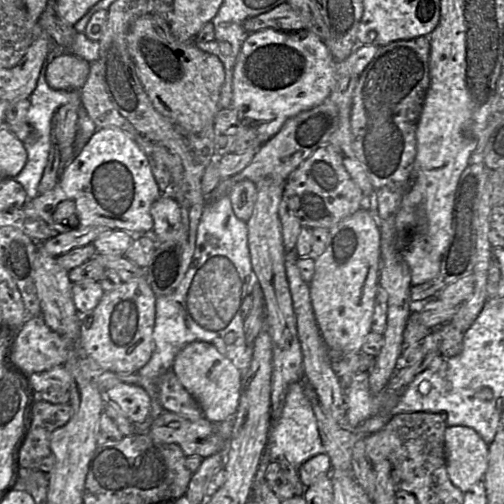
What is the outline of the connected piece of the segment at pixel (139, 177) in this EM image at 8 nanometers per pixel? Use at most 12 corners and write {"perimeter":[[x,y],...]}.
{"perimeter":[[97,129],[21,209],[58,233],[150,235],[161,191],[124,131]]}

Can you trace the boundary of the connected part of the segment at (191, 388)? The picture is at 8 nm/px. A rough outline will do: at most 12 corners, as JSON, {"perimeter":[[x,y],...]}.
{"perimeter":[[207,342],[173,371],[217,424],[236,413],[241,372]]}

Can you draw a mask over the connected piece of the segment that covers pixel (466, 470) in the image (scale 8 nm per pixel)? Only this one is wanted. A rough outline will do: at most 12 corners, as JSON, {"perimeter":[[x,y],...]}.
{"perimeter":[[467,426],[445,430],[447,472],[464,493],[489,466],[489,445]]}

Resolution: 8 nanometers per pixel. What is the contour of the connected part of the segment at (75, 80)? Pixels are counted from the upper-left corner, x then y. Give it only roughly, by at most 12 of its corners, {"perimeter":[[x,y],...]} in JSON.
{"perimeter":[[62,53],[46,68],[54,90],[79,92],[90,62]]}

